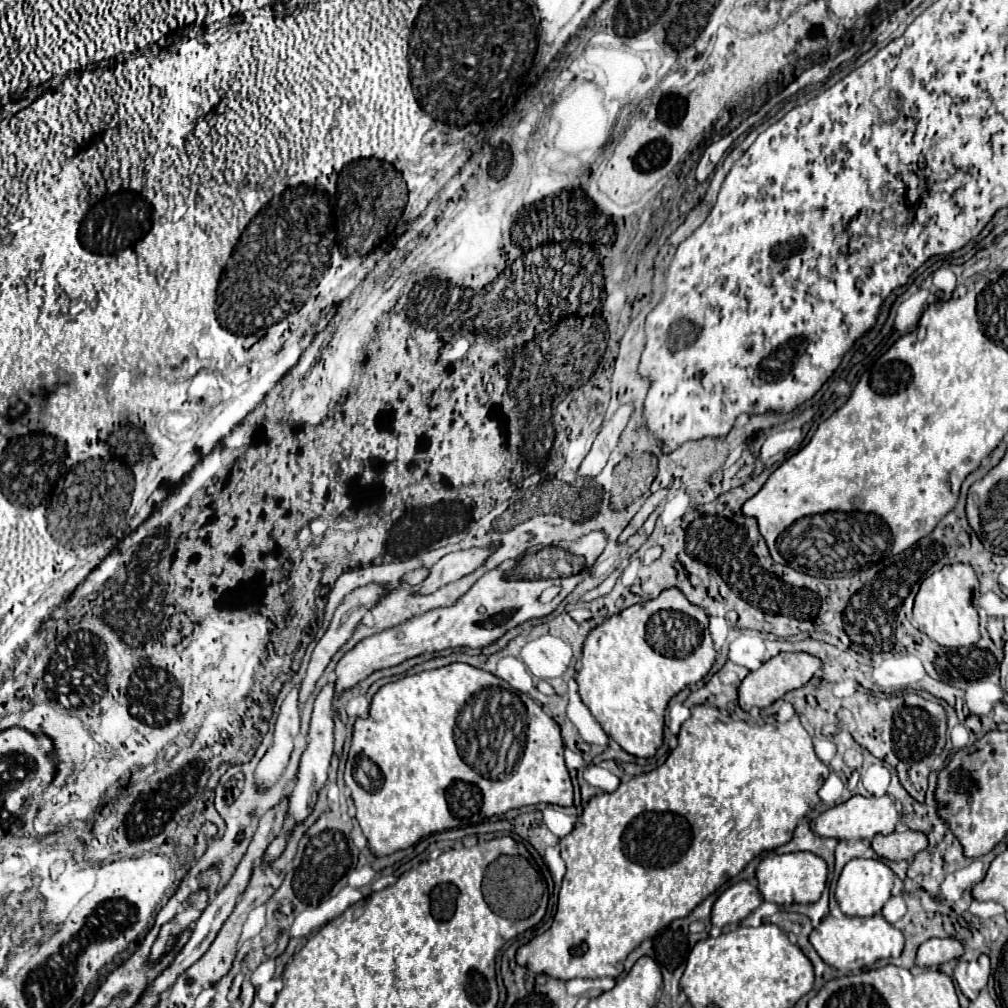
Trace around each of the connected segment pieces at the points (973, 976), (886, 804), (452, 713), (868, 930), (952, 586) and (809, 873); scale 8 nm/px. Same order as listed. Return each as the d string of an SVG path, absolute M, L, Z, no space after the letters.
M982 954L975 963L959 959L959 963L955 967L955 979L957 979L963 995L969 997L971 1001L975 1001L979 991L987 986L990 975L991 963L986 954Z
M855 795L849 801L835 805L831 809L827 809L825 813L821 813L819 817L815 817L811 821L811 829L813 833L817 833L819 837L835 837L835 839L873 839L877 833L893 833L895 825L899 821L899 811L893 803L893 799L889 795L883 797L861 797Z
M465 663L383 685L373 695L369 717L355 721L345 783L357 807L357 821L377 857L407 849L431 833L475 825L509 809L537 803L573 805L573 783L563 761L559 723L529 695L523 697L507 681Z
M873 915L873 917L825 917L821 923L811 931L809 935L811 945L815 951L821 955L821 959L835 967L835 969L845 969L845 971L859 971L865 967L871 967L879 959L891 959L899 957L903 951L903 933L895 929L889 921L885 921L883 915Z
M955 563L945 565L941 571L929 575L915 597L911 623L929 635L935 643L943 647L965 647L973 645L981 639L979 633L979 615L977 615L977 599L979 599L979 581L971 565Z
M785 853L785 855L769 855L757 867L759 891L765 901L773 901L777 905L793 905L793 903L813 903L821 897L827 883L827 863L815 853Z

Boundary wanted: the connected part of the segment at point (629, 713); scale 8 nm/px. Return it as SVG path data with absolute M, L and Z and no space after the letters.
M673 587L663 591L657 599L631 605L625 611L605 619L589 633L577 673L579 695L593 717L599 721L603 731L627 753L635 757L653 757L663 743L665 709L669 699L683 687L701 681L709 673L715 655L717 651L709 635L709 619L705 611L689 603L687 597Z

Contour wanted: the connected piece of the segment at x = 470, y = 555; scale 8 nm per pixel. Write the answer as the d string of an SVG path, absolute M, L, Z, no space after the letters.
M465 549L465 551L455 551L445 557L441 557L433 567L429 567L429 575L421 581L417 593L433 593L439 587L461 579L463 575L469 575L475 571L483 561L489 557L493 549Z

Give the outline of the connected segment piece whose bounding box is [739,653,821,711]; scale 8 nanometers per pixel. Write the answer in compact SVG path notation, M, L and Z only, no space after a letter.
M779 653L777 657L763 663L757 671L751 671L739 685L739 705L743 711L749 711L751 707L769 707L777 699L781 699L787 691L803 687L813 673L821 667L821 659L809 653Z

